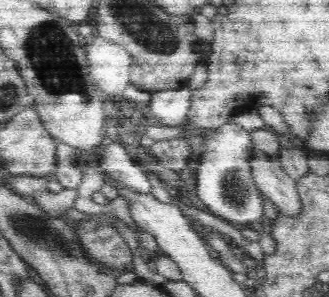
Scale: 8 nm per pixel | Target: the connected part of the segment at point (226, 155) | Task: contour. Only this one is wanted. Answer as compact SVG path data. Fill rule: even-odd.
M225 123L217 128L213 135L208 137L204 150L200 158L197 159L199 166L197 167L196 178L196 195L215 215L222 217L227 222L250 224L257 227L263 217L263 197L261 190L255 185L255 180L251 175L251 134L249 131L241 128L237 124Z

